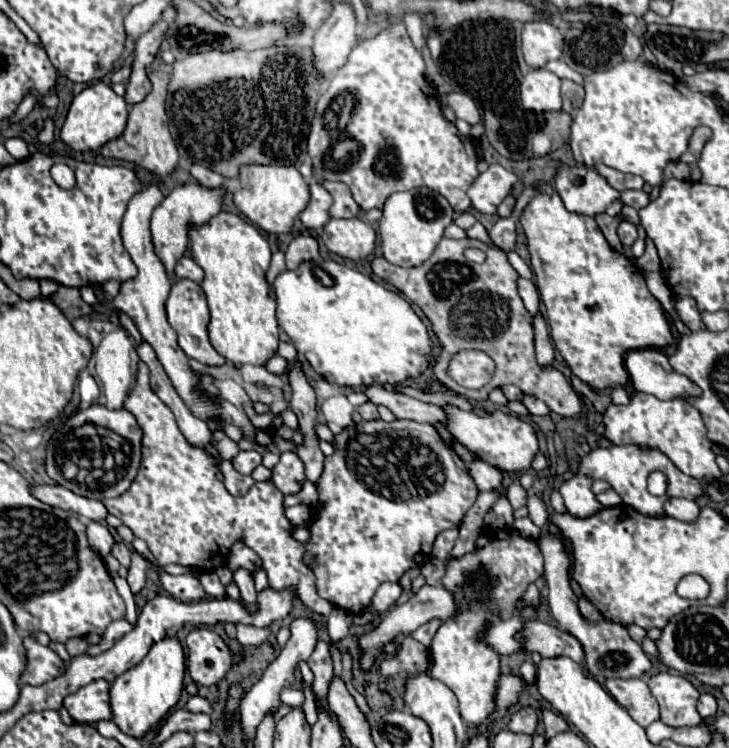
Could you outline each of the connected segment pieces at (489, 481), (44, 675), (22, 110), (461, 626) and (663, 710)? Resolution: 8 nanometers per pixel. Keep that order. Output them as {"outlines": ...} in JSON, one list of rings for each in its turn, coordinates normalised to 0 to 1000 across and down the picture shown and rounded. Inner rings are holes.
{"outlines":[[[[650,612],[645,618],[642,634],[647,636],[647,642],[653,644],[658,658],[672,658],[689,647],[689,628],[664,615],[656,615],[656,612]]],[[[41,850],[33,853],[33,866],[36,866],[38,888],[27,904],[27,914],[44,914],[44,917],[60,914],[74,904],[80,904],[85,893],[91,893],[91,888],[77,872],[71,872],[66,864],[58,864]]],[[[38,128],[38,131],[33,131],[30,136],[27,136],[27,142],[25,142],[25,147],[22,147],[22,152],[14,158],[16,163],[25,163],[25,160],[30,160],[44,144],[47,144],[47,139],[49,139],[49,131],[47,128]]],[[[702,706],[683,709],[672,717],[661,714],[647,738],[612,751],[606,781],[623,797],[626,821],[606,832],[593,856],[590,901],[626,928],[634,963],[642,968],[664,968],[669,955],[678,949],[686,877],[661,856],[667,840],[675,829],[697,829],[708,821],[708,805],[722,791],[724,781],[743,770],[743,762],[746,746],[738,727],[713,717]]],[[[916,898],[897,901],[889,912],[905,941],[905,963],[922,973],[955,973],[968,968],[955,949],[957,922],[936,904]]]]}

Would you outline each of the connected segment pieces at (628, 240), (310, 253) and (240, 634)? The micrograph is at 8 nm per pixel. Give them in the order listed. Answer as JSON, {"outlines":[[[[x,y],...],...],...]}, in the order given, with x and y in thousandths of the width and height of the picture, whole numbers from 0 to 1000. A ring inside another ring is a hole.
{"outlines":[[[[861,294],[850,297],[850,302],[848,302],[848,316],[850,316],[853,326],[859,326],[859,329],[867,329],[867,326],[870,326],[870,321],[875,318],[872,302],[870,302],[867,297],[861,297]]],[[[412,313],[406,316],[392,334],[392,358],[406,358],[417,348],[433,348],[436,345],[436,324],[428,316]]],[[[324,836],[325,857],[332,864],[355,864],[366,856],[372,846],[372,838],[355,840],[350,837]]]]}

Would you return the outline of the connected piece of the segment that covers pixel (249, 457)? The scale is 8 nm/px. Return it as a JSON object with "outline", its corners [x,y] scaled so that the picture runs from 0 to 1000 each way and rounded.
{"outline":[[[329,604],[321,615],[318,623],[329,631],[329,634],[346,634],[346,628],[359,618],[359,610],[354,604]]]}

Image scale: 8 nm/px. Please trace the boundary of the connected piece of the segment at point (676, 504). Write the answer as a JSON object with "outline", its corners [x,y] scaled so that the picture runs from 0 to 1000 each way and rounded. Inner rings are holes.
{"outline":[[[916,666],[911,671],[911,682],[916,690],[925,690],[936,698],[947,698],[947,695],[955,695],[960,679],[952,668],[941,668],[941,666]]]}

